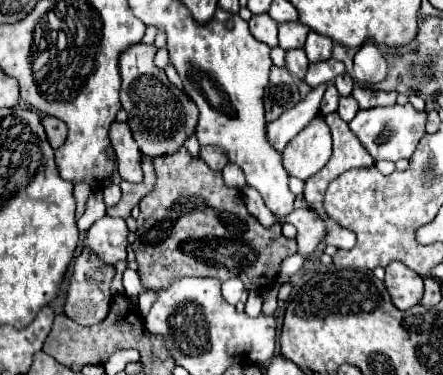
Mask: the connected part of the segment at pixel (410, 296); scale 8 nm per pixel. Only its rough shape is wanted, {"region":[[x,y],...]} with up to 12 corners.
{"region":[[402,261],[386,267],[384,285],[402,311],[418,305],[422,277]]}

